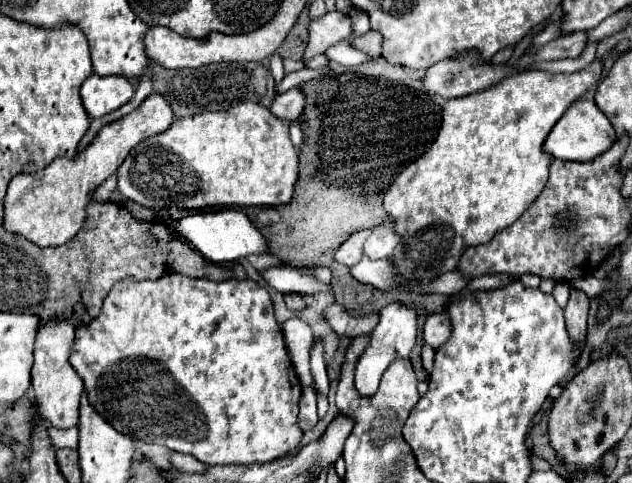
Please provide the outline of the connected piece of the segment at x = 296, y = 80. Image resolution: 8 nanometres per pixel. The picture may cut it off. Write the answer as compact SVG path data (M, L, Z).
M304 67L302 71L296 71L296 73L286 73L282 77L282 81L276 83L276 93L288 91L292 87L300 87L302 81L308 81L308 79L314 79L314 77L320 77L320 75L322 75L320 69L308 69L308 67Z

